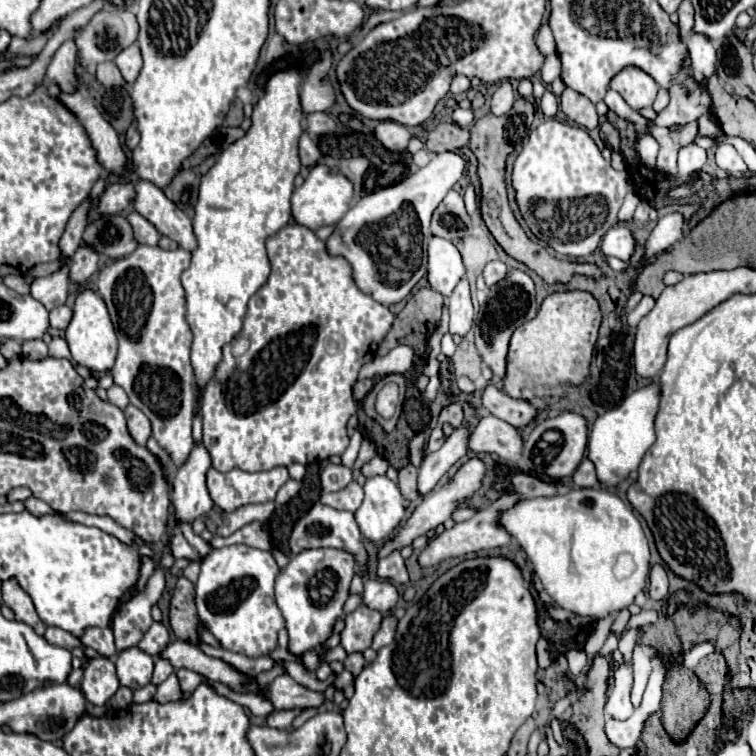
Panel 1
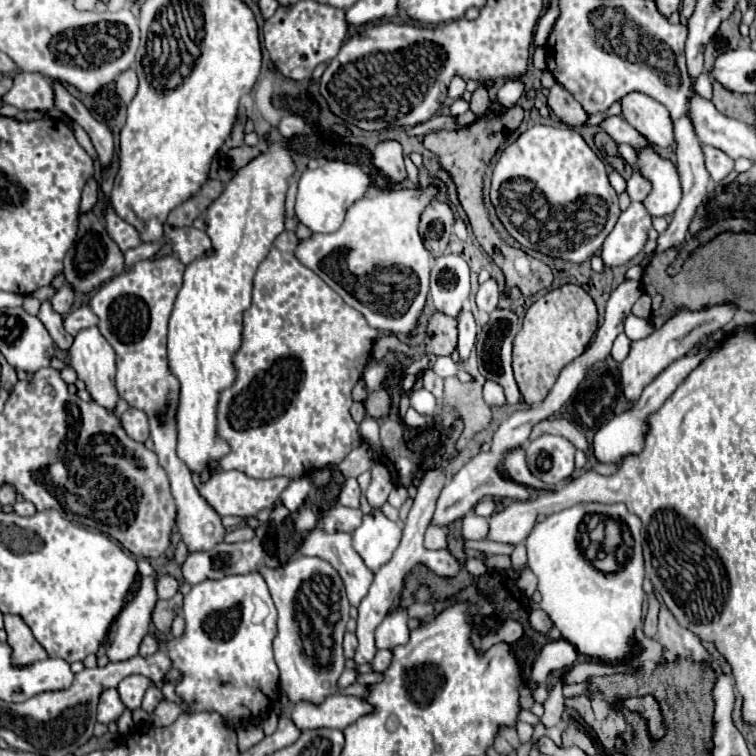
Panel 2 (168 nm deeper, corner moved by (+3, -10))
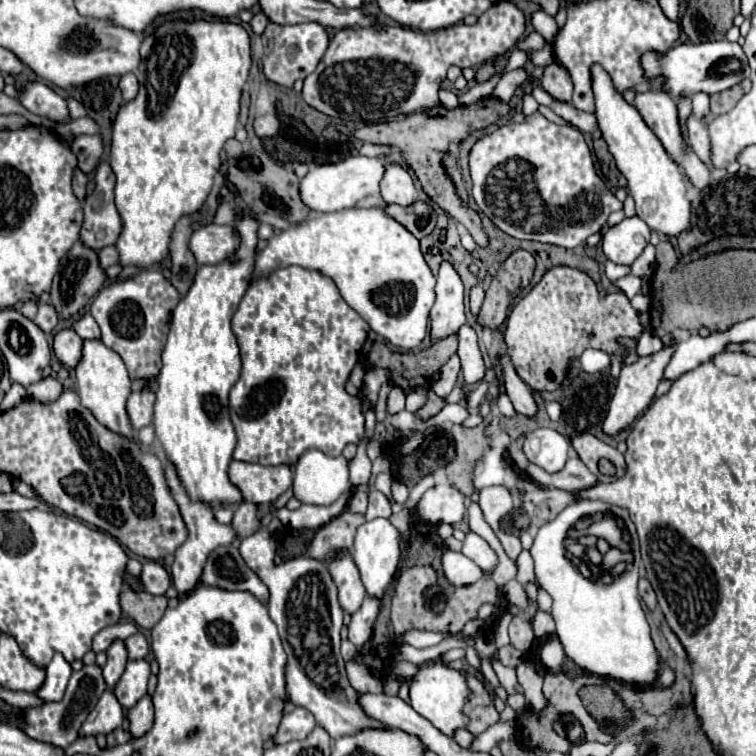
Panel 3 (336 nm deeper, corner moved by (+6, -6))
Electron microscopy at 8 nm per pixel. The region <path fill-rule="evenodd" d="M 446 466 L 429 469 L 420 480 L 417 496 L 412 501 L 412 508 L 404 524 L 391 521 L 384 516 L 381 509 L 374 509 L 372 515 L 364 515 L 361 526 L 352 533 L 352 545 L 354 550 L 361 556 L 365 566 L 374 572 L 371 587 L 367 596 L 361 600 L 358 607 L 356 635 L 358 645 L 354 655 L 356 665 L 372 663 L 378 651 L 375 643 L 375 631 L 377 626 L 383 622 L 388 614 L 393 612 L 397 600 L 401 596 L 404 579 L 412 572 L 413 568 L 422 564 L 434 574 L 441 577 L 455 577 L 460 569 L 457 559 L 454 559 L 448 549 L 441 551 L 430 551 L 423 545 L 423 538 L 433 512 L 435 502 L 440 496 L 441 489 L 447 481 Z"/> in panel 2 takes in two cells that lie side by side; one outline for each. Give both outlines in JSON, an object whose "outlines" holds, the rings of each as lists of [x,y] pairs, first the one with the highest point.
{"outlines":[[[[446,466],[435,467],[435,469],[429,469],[420,480],[421,483],[417,489],[417,496],[412,501],[412,508],[409,511],[408,518],[402,527],[402,538],[399,541],[395,553],[391,557],[391,560],[382,566],[378,572],[374,573],[374,579],[372,579],[371,587],[368,590],[367,596],[361,600],[358,607],[357,618],[357,630],[354,632],[356,635],[358,645],[354,655],[354,662],[356,665],[362,665],[372,663],[375,654],[378,651],[375,643],[375,631],[377,626],[383,622],[388,614],[393,612],[397,600],[401,596],[403,589],[404,579],[406,575],[412,572],[413,568],[422,564],[428,568],[434,574],[441,577],[455,577],[460,569],[460,564],[457,559],[454,559],[448,549],[441,551],[430,551],[423,545],[423,538],[431,518],[433,518],[433,512],[435,512],[435,502],[440,496],[441,489],[444,488],[444,484],[447,481]]],[[[381,509],[363,516],[361,526],[352,533],[352,545],[371,572],[378,572],[391,560],[402,538],[402,527],[386,518]]]]}

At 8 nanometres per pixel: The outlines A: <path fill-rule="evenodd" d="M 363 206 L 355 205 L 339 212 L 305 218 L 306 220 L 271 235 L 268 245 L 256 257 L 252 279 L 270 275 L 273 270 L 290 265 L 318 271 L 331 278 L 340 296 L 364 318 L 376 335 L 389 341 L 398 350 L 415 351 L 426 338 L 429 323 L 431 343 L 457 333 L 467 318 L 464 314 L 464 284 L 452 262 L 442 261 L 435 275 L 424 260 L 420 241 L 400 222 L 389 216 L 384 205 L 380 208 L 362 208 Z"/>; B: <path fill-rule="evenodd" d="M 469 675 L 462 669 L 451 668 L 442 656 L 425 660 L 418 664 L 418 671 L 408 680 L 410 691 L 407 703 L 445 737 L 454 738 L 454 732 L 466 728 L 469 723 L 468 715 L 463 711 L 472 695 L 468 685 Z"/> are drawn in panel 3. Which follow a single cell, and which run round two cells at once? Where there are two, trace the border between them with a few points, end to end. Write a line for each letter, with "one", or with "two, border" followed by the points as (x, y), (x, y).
A: two, border (437, 275), (434, 284), (435, 299), (428, 312), (428, 320), (430, 322)
B: one

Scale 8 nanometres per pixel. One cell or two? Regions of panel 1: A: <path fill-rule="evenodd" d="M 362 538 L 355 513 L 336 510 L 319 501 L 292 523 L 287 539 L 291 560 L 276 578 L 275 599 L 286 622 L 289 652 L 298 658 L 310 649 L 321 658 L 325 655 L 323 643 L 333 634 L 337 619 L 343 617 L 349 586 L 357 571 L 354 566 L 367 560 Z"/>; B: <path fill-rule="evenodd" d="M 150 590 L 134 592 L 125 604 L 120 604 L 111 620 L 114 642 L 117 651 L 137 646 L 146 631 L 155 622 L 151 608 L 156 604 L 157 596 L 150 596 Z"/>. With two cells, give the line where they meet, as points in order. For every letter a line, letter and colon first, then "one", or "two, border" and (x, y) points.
A: two, border (291, 556), (305, 549), (327, 546), (348, 551), (354, 557), (356, 564)
B: one

